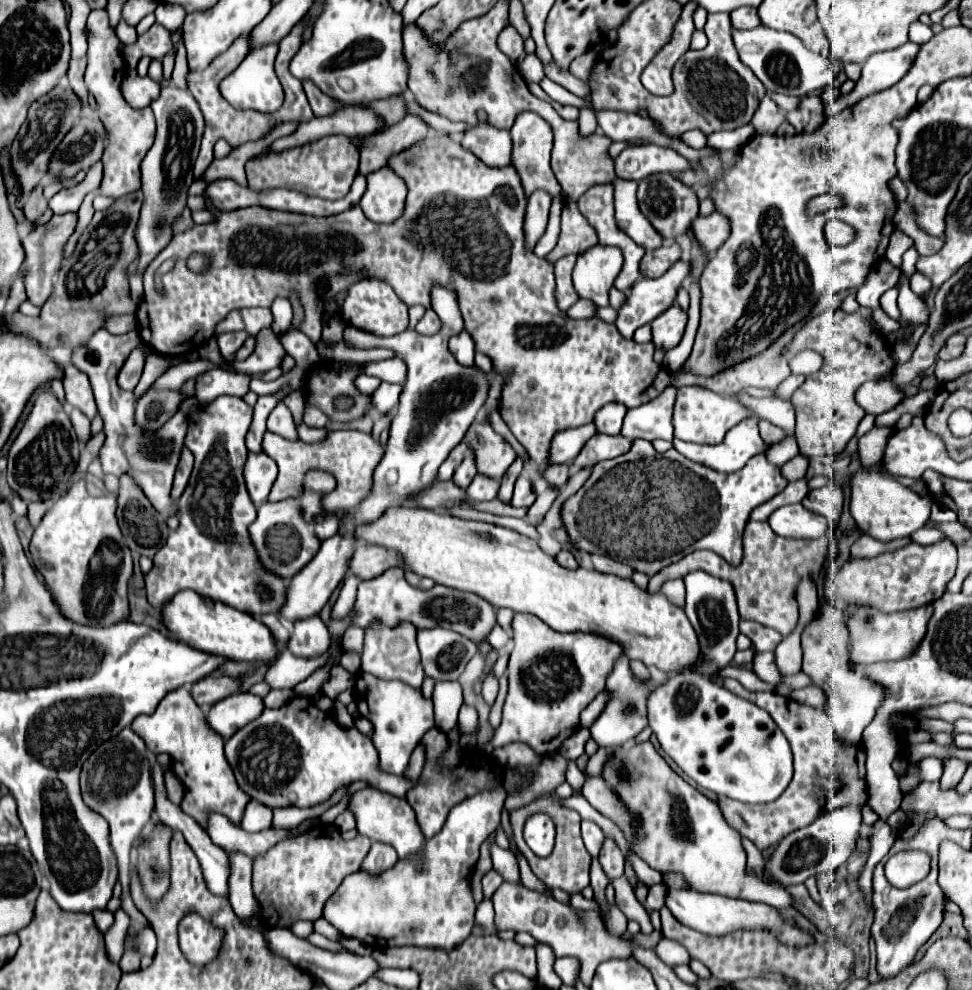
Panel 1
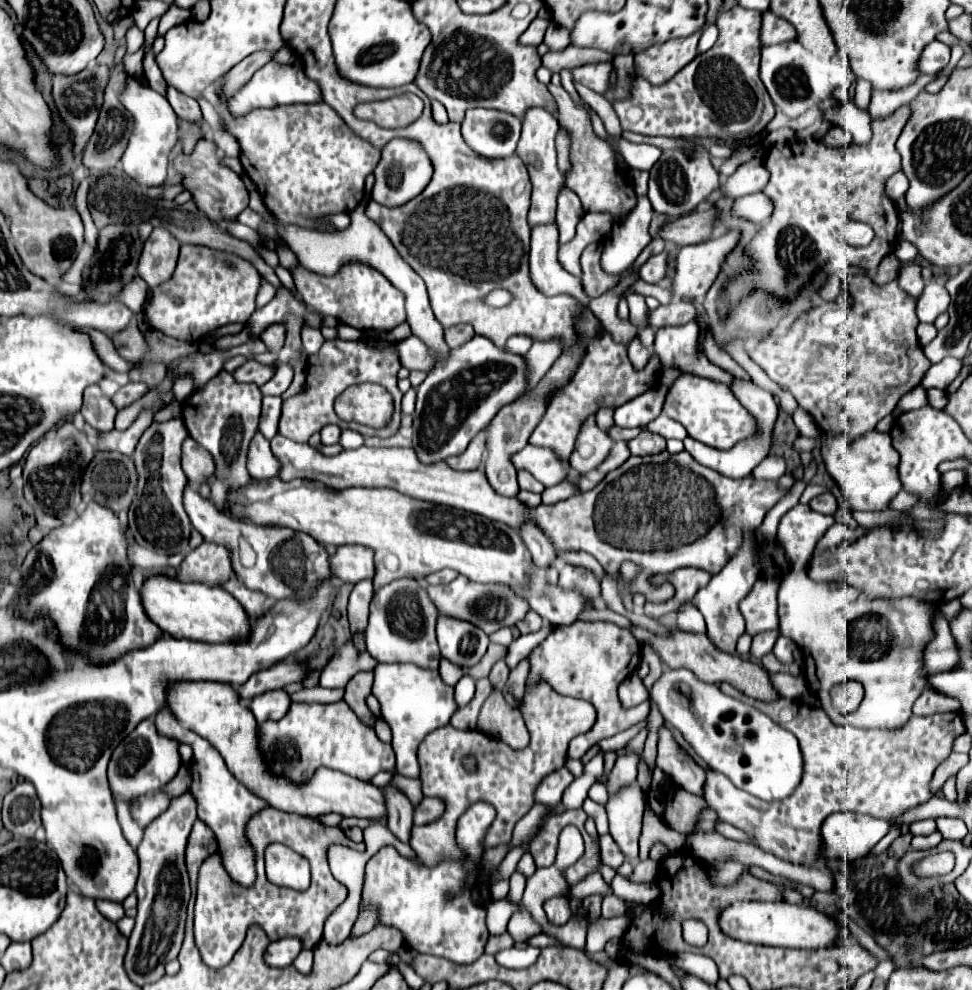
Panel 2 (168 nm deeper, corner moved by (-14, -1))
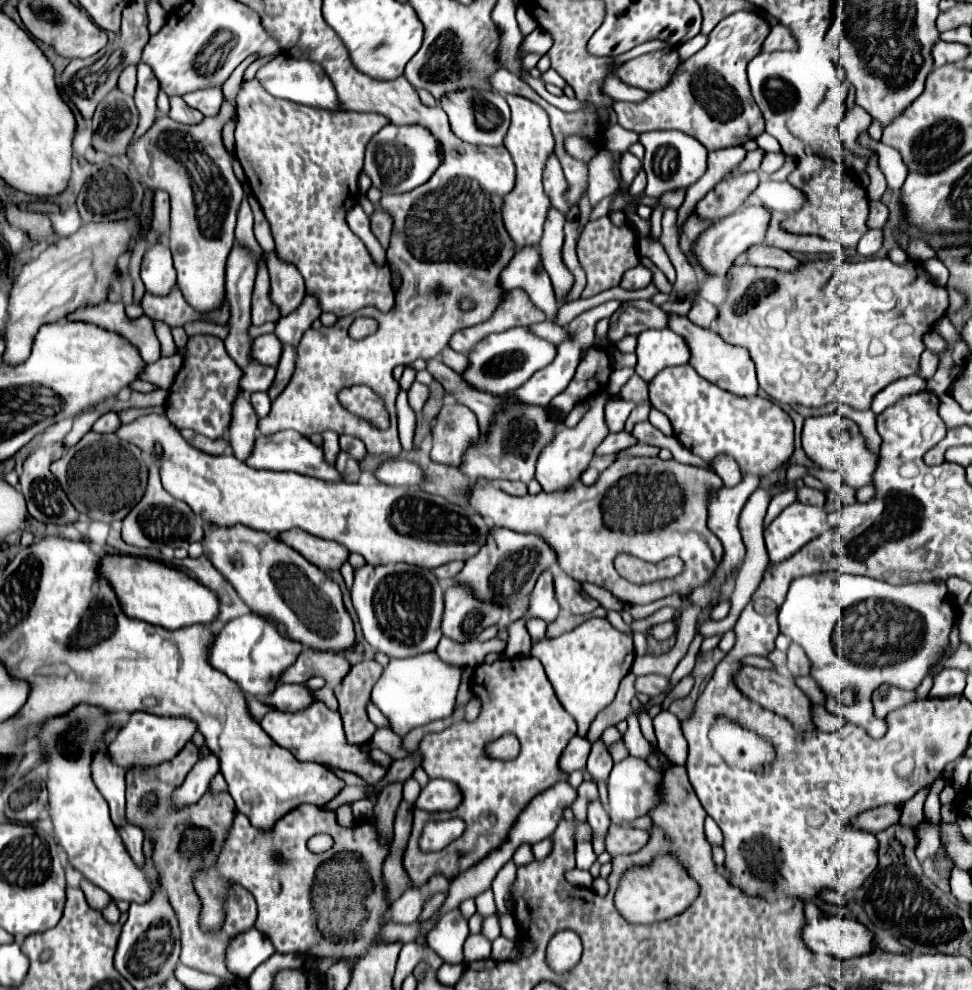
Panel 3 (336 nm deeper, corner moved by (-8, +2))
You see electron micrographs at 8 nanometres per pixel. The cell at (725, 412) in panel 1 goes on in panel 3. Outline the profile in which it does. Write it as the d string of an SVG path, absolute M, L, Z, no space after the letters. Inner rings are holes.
M690 365L668 367L648 385L652 407L668 415L676 439L708 463L724 453L734 457L742 473L762 477L780 469L794 453L794 423L790 415L770 399L760 395L740 397L724 391L700 377Z

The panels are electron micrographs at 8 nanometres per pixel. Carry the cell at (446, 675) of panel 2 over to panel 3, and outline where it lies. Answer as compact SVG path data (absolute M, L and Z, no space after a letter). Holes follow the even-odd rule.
M442 637L436 653L442 657L442 661L454 663L454 665L470 665L476 667L484 661L484 657L488 653L502 653L506 649L506 641L502 641L500 637L494 637L490 641L452 641L450 637Z

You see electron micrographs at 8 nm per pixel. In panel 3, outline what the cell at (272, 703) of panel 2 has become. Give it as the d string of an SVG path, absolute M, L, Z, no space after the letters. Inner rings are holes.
M282 683L276 691L266 699L266 703L274 705L278 711L302 711L314 703L312 691L300 683Z

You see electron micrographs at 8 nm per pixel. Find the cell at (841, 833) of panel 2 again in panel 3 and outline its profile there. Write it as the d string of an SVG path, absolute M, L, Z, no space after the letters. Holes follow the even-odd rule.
M880 805L880 807L860 813L854 819L854 827L876 835L876 833L880 833L880 829L886 829L888 825L896 823L900 819L900 813L902 813L900 805Z

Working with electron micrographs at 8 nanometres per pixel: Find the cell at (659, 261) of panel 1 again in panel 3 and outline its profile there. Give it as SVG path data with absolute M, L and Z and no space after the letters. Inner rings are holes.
M638 265L638 267L624 273L624 277L620 281L620 287L630 291L630 289L642 289L642 287L646 287L650 283L652 283L652 273L646 267Z

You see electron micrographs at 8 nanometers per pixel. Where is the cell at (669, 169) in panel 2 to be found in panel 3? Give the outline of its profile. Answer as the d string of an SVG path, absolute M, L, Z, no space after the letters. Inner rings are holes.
M650 131L640 135L640 143L646 147L646 159L642 163L648 173L648 185L644 189L646 197L660 197L672 189L688 189L704 175L708 151L694 137L682 131Z

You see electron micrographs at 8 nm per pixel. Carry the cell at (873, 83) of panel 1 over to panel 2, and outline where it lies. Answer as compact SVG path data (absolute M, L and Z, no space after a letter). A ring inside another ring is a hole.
M934 40L930 42L918 60L918 72L920 74L936 74L950 62L950 46Z

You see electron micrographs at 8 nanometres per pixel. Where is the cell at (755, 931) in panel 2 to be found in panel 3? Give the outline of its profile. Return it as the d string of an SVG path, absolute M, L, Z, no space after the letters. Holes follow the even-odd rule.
M838 915L808 921L802 939L814 953L828 953L838 959L860 957L874 949L874 933L868 927Z

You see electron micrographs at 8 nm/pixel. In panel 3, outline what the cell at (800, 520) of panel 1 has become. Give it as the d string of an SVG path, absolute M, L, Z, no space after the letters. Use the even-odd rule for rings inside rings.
M794 501L766 529L764 541L772 563L780 563L824 531L824 509Z

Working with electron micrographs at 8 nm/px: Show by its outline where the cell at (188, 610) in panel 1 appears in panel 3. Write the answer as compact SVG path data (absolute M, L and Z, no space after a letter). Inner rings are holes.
M104 555L100 559L98 573L108 579L124 613L130 619L146 621L164 629L180 629L196 623L212 623L220 613L218 599L212 591L208 591L208 587L186 575L182 569L164 565L154 559L132 555Z

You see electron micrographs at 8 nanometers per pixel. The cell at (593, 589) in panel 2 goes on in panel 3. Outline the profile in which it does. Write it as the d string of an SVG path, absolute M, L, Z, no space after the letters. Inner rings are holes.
M566 573L558 575L554 579L554 589L556 589L556 599L560 603L560 607L572 615L584 615L584 613L592 613L598 607L598 601L588 597L580 583L572 577L568 577Z

